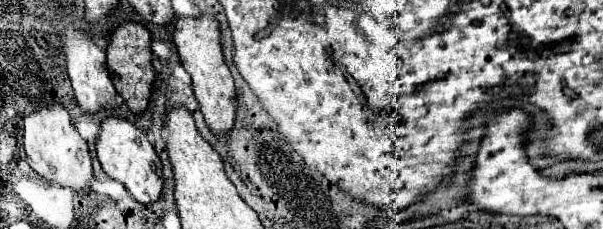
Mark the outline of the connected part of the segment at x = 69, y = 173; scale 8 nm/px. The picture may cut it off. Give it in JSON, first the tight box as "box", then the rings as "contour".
{"box":[23,103,93,195],"contour":[[[53,103],[25,117],[23,143],[25,143],[25,153],[31,169],[37,171],[43,179],[61,187],[69,187],[79,195],[91,193],[93,167],[91,167],[89,147],[73,127],[65,107],[61,107],[59,103]]]}

